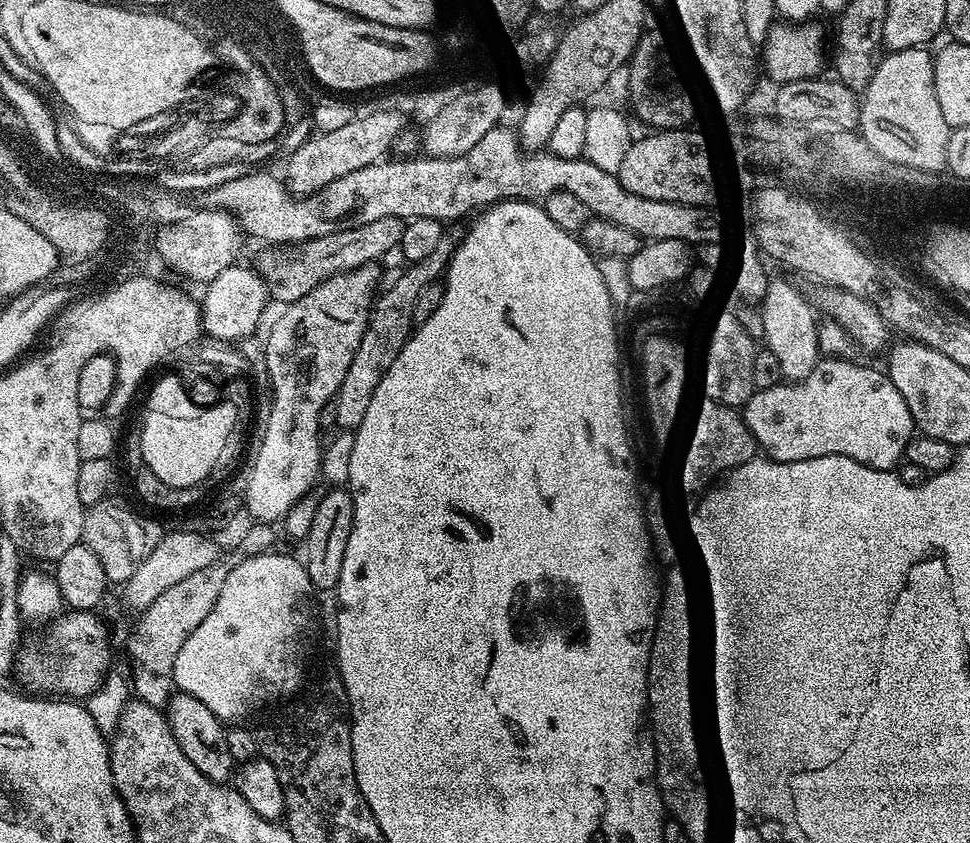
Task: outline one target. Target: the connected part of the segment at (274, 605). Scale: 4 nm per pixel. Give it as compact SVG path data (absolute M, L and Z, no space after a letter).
M271 550L268 553L261 554L261 556L246 558L241 565L230 571L229 578L222 584L222 592L218 595L214 608L210 610L210 614L207 614L206 618L199 623L198 628L186 639L174 661L173 685L179 691L190 694L198 702L202 702L202 706L206 706L206 710L210 710L210 714L214 714L221 722L247 721L244 719L255 708L262 707L267 700L272 700L275 696L288 696L291 692L298 691L297 693L299 693L301 691L300 683L304 680L304 663L308 660L308 643L312 640L312 595L314 595L314 589L310 578L306 576L306 570L300 565L299 559L295 555L287 556L286 553L278 551Z

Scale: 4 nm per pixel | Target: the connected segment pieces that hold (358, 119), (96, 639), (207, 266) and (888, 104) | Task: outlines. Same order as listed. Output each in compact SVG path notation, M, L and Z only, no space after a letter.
M376 112L373 116L360 114L336 130L315 134L302 141L288 156L288 192L297 198L309 196L322 186L342 178L342 174L350 174L350 170L362 170L362 166L377 163L403 124L403 118L396 112Z
M65 611L45 627L49 628L44 632L44 645L41 648L32 644L29 648L24 646L19 649L15 656L14 676L20 679L19 687L25 693L39 694L44 698L87 698L99 687L113 664L112 640L108 637L108 628L96 615L95 611Z
M207 206L202 210L189 216L181 215L161 227L157 231L161 232L156 236L156 252L182 279L207 286L218 274L237 263L242 233L239 224L227 212Z
M924 48L901 49L884 72L879 119L892 129L908 148L908 162L920 169L941 173L948 162L948 143L952 124L946 106L940 97L938 64Z

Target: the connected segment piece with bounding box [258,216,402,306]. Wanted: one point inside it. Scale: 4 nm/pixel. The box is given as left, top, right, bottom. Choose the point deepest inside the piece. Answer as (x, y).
(288, 278)

